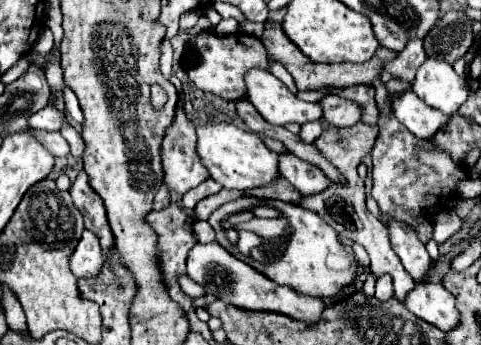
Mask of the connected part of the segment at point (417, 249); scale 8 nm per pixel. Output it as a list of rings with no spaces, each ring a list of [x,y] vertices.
[[[390,222],[388,226],[390,242],[398,258],[402,260],[406,272],[414,278],[416,284],[422,284],[428,280],[428,270],[430,270],[430,256],[426,252],[426,246],[420,244],[414,228],[402,222]]]

